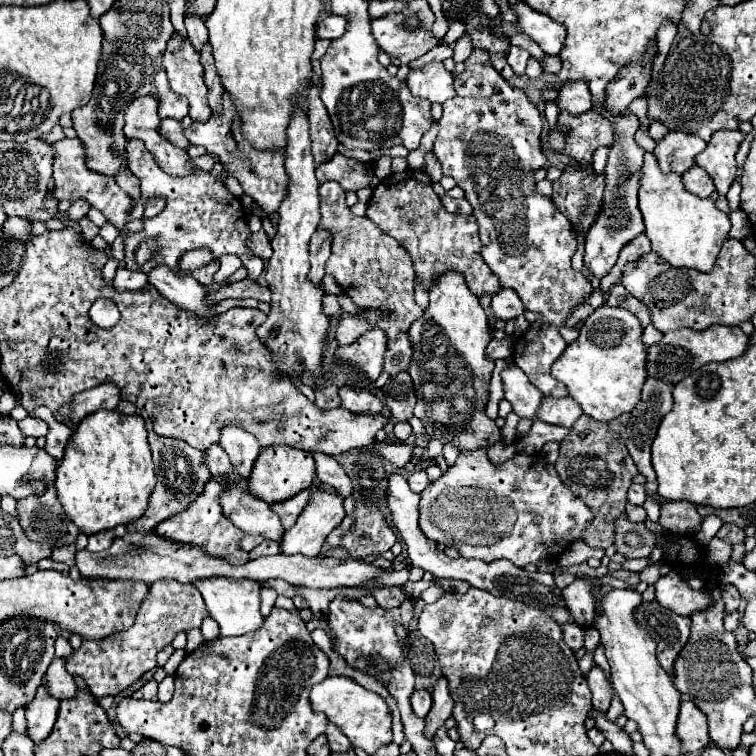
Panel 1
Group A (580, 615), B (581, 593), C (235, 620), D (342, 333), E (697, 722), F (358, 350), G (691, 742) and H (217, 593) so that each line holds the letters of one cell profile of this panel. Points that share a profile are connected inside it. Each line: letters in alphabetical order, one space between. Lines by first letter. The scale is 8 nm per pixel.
A B
C H
D
E G
F

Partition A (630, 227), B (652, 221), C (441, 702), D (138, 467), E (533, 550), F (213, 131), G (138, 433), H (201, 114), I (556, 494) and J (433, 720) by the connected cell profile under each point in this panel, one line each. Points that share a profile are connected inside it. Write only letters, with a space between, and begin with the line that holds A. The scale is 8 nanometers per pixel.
A
B
C J
D G
E I
F
H

